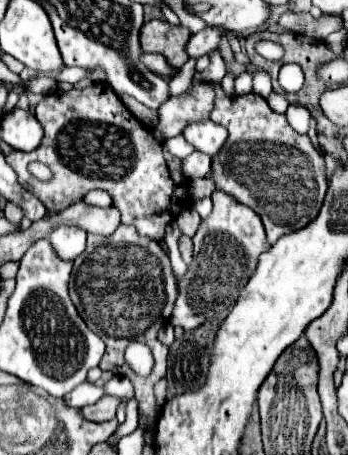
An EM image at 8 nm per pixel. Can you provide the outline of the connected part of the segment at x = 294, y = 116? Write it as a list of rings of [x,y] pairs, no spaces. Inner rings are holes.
[[[289,106],[287,112],[285,112],[285,116],[287,116],[289,124],[291,124],[297,132],[307,134],[307,130],[309,130],[309,120],[311,120],[311,114],[309,114],[307,108],[303,108],[303,106]]]

